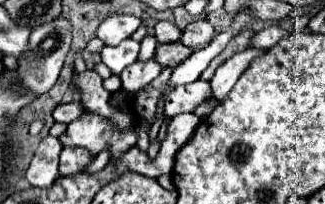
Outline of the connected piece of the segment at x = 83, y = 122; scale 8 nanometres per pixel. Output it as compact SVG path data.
M83 110L83 114L67 124L67 130L59 136L63 148L79 146L93 156L107 150L111 162L117 162L127 150L131 150L137 144L137 138L137 132L123 132L105 116L89 110Z

